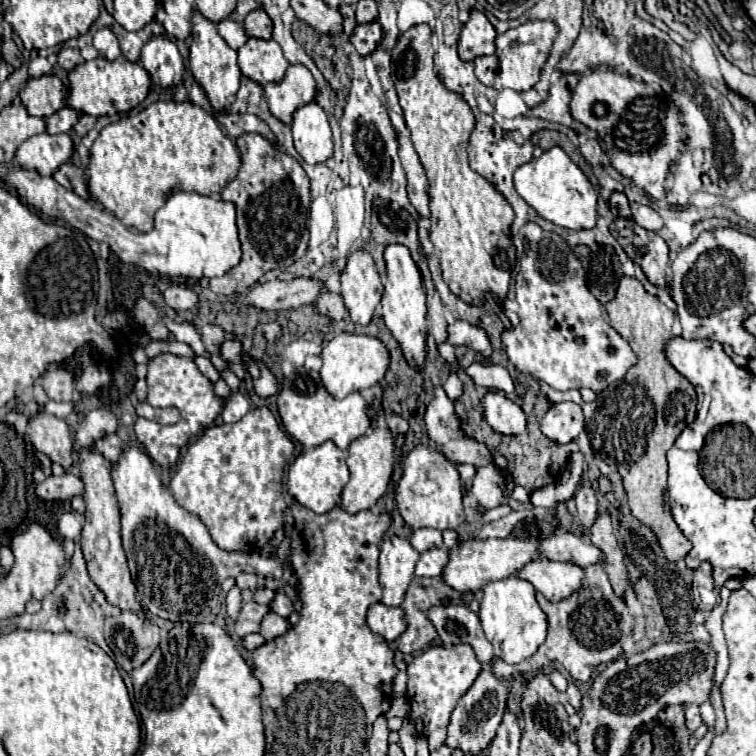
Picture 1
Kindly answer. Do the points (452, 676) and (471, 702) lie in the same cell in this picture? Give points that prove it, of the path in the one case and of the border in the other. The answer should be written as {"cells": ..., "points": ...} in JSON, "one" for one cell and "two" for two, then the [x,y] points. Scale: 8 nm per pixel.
{"cells":"two","points":[[445,743],[451,712],[455,709],[459,698],[462,698],[463,694],[466,694],[467,690],[471,688],[483,668]]}

